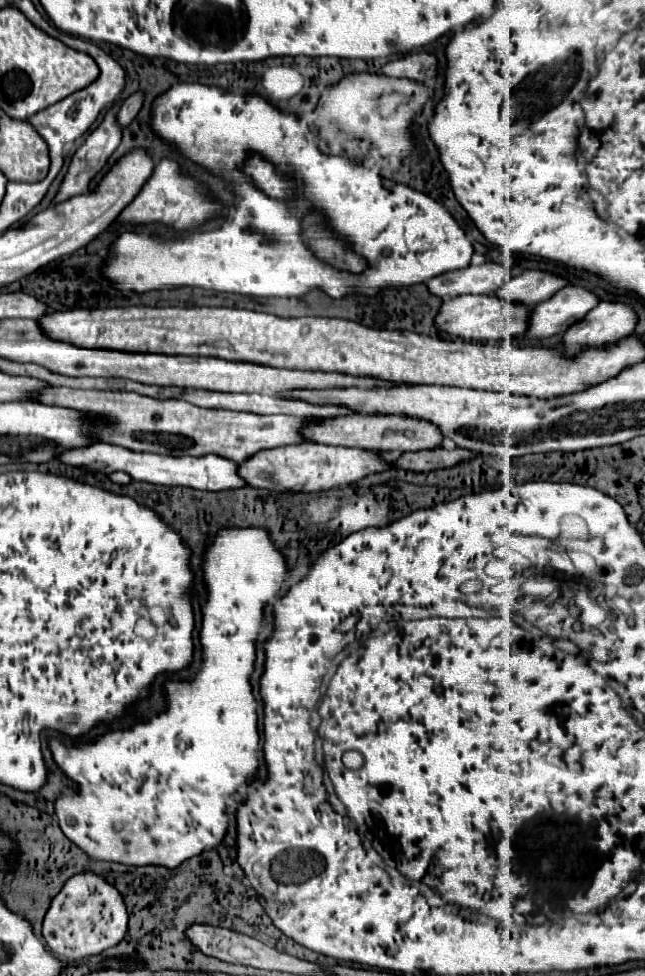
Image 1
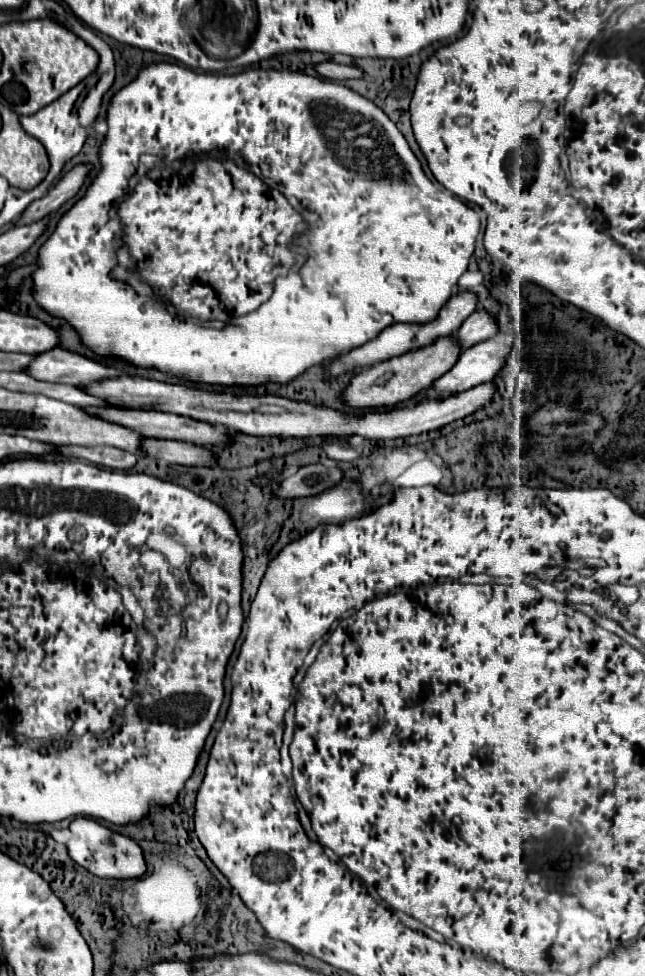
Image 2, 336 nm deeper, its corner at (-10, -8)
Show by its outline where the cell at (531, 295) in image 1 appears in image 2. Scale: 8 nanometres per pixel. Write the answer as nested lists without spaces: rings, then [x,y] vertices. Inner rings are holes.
[[[477,310],[461,324],[461,328],[455,336],[459,338],[463,348],[469,348],[477,342],[483,342],[483,340],[495,336],[497,332],[499,332],[497,318],[485,310]]]

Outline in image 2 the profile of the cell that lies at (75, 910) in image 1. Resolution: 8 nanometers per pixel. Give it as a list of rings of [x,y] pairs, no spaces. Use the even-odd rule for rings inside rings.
[[[88,817],[74,818],[69,830],[71,830],[71,840],[67,842],[69,856],[93,876],[103,880],[127,880],[127,878],[139,878],[147,872],[143,850],[133,838],[117,834]]]

